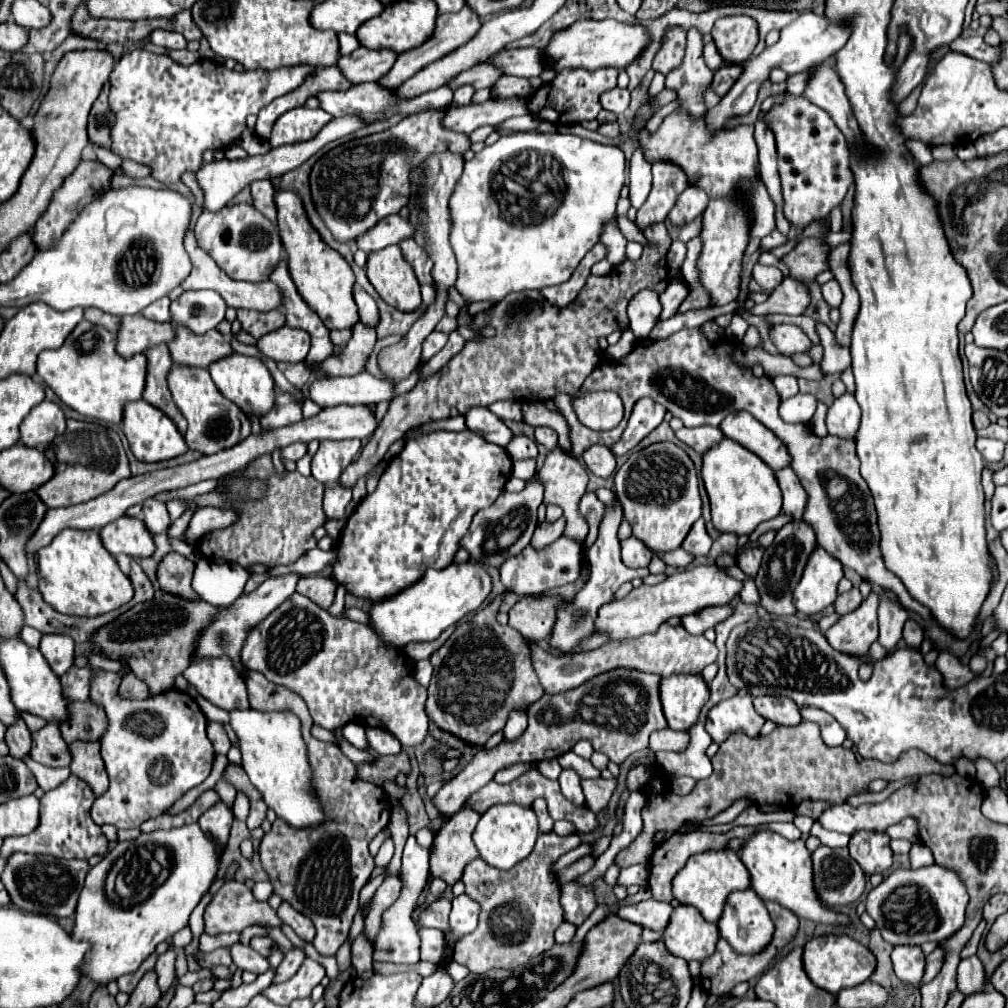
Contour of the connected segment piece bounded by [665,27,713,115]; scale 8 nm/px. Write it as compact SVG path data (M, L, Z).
M689 27L685 57L675 69L667 73L665 85L679 93L683 109L695 115L703 115L707 109L701 101L701 93L711 83L711 79L713 71L703 59L703 35L697 27Z

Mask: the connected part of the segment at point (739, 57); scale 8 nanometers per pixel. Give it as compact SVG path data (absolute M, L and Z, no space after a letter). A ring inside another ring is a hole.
M745 15L725 17L713 25L711 35L725 61L743 63L757 45L757 23Z

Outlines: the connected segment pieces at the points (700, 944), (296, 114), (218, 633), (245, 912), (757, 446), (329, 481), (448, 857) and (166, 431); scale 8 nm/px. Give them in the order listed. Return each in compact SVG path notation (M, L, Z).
M679 905L675 907L665 929L665 947L675 957L703 963L715 953L719 937L717 925L705 921L699 909L691 905Z
M297 107L293 111L283 113L275 125L273 133L269 139L271 147L281 147L281 145L291 145L291 143L303 143L313 139L323 125L327 125L333 117L325 113L323 109L307 109L307 107Z
M285 573L285 575L269 577L253 593L247 593L247 595L239 597L239 601L235 601L233 605L221 609L217 619L209 625L209 629L203 629L203 633L201 633L199 645L197 645L197 657L207 657L207 655L221 657L221 655L227 655L227 657L233 659L235 667L241 669L239 667L239 655L241 655L241 647L243 647L247 629L255 627L263 617L267 617L267 613L271 613L275 607L279 607L279 603L285 601L295 591L299 577L301 577L299 573Z
M234 880L223 883L223 887L213 895L211 903L205 909L205 933L229 933L243 931L249 925L265 923L279 927L281 921L275 909L269 903L257 901L251 890L240 887L240 882Z
M747 411L731 413L719 425L725 437L741 443L745 449L759 455L771 469L779 471L791 467L791 455L783 441L775 433L771 433L763 423L759 423Z
M359 439L321 441L319 451L311 461L311 471L313 477L325 487L323 493L325 503L337 503L351 493L351 489L341 483L341 473L353 463L359 451L361 451Z
M463 807L439 829L431 845L429 859L433 877L441 877L445 883L453 885L463 877L465 865L479 857L471 841L471 833L479 819L481 815L477 811Z
M135 401L127 405L123 413L123 433L129 441L133 455L139 461L165 461L165 459L173 459L189 451L181 431L175 429L175 423L153 405L147 405L147 401Z

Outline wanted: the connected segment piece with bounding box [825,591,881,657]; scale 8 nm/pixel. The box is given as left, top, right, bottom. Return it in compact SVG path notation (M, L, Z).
M869 593L869 597L851 613L839 617L839 621L825 631L833 649L841 649L847 655L865 655L869 645L877 641L877 609L881 597Z

